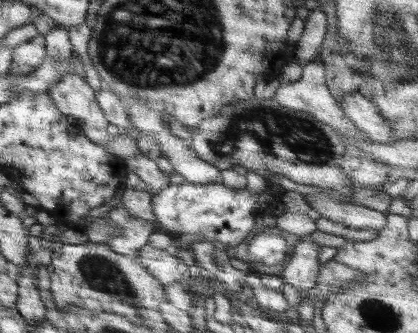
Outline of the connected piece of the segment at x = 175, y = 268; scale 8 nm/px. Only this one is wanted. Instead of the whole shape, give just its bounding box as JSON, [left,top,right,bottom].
[139,246,189,285]

